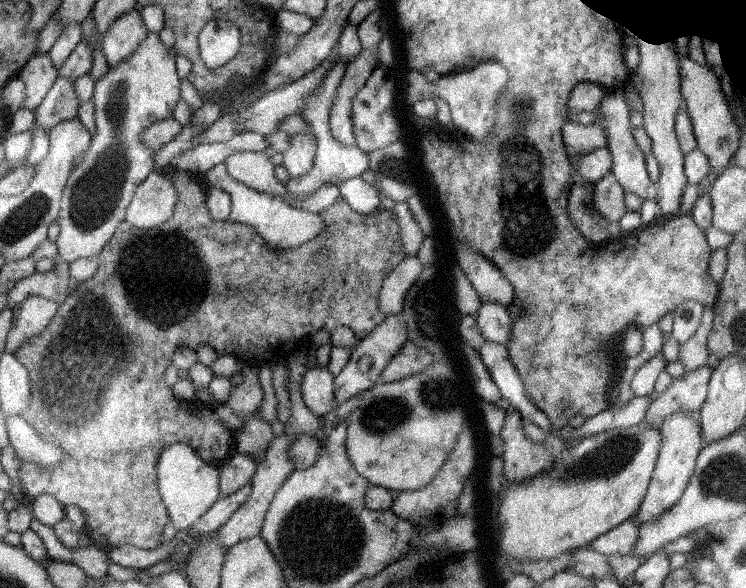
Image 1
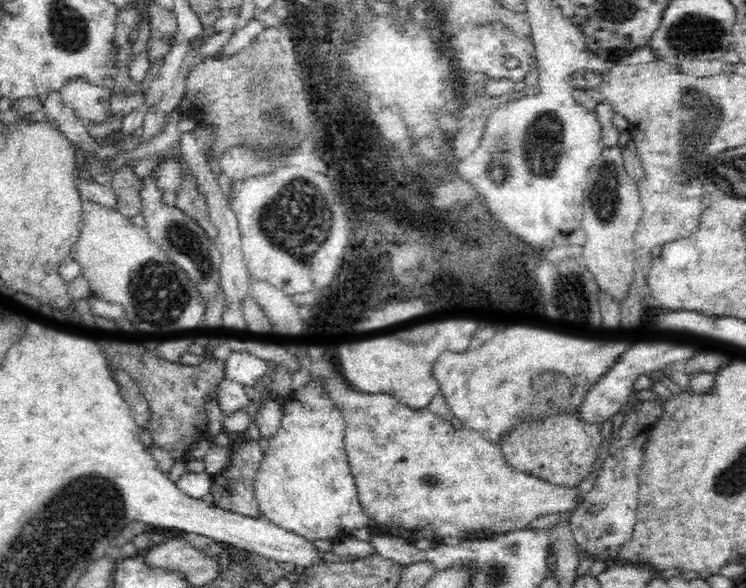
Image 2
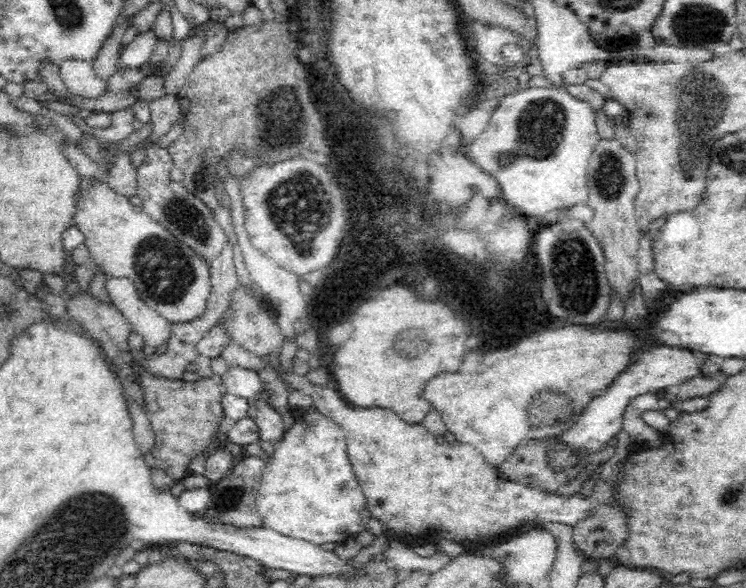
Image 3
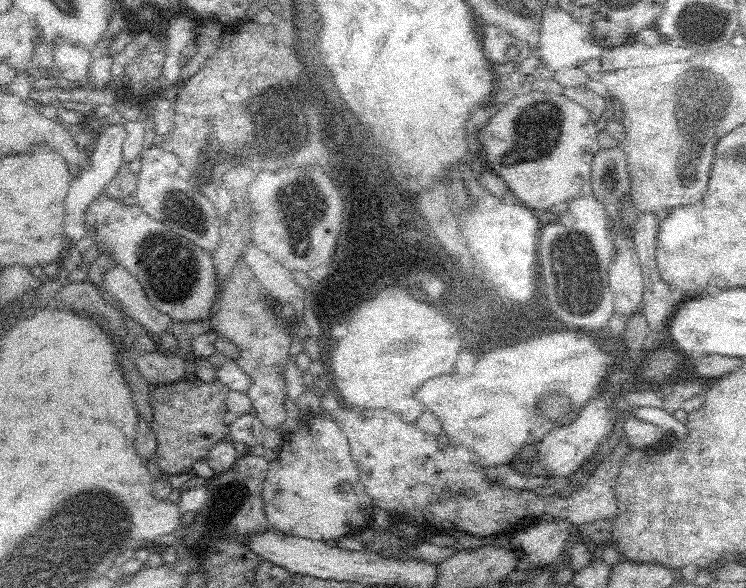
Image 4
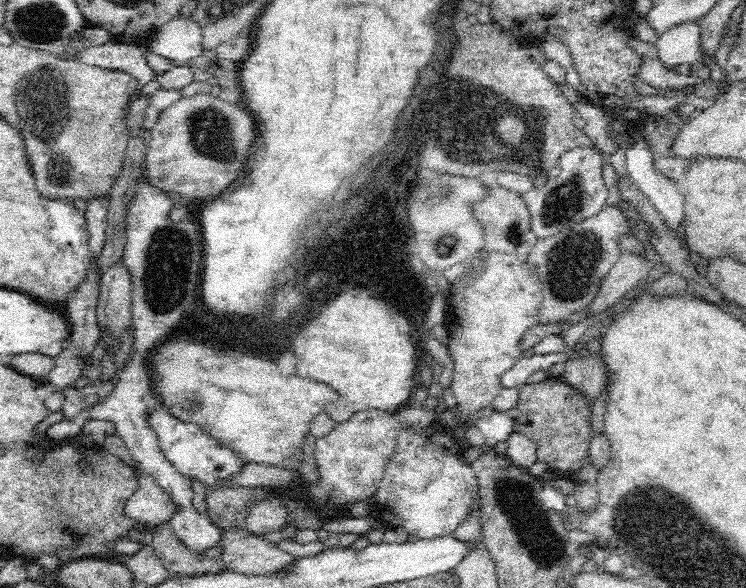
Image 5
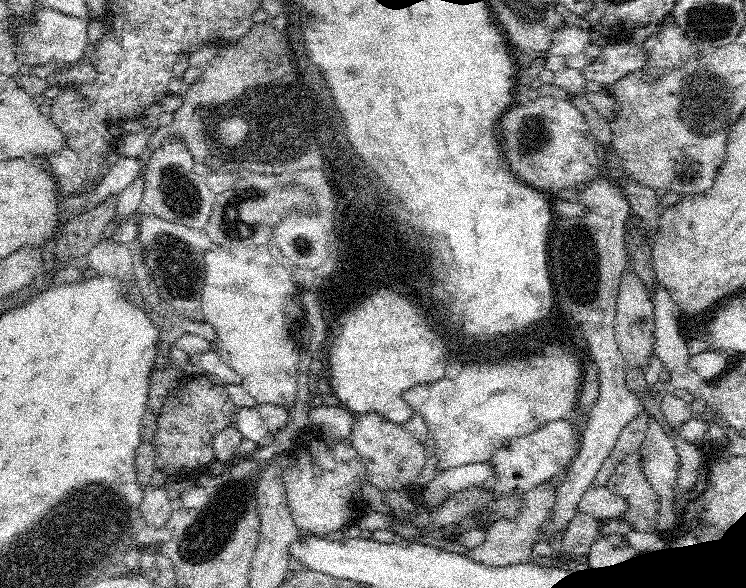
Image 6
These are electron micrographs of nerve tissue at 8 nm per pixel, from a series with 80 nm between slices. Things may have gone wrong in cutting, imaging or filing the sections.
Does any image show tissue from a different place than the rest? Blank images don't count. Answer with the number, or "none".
1

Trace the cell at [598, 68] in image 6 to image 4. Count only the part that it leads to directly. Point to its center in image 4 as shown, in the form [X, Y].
[633, 54]

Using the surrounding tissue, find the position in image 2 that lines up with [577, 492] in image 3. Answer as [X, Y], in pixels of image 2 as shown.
[578, 477]

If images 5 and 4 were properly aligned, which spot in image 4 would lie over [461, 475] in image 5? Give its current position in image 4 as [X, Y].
[284, 475]

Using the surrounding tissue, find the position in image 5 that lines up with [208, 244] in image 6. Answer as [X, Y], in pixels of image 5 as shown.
[537, 244]

